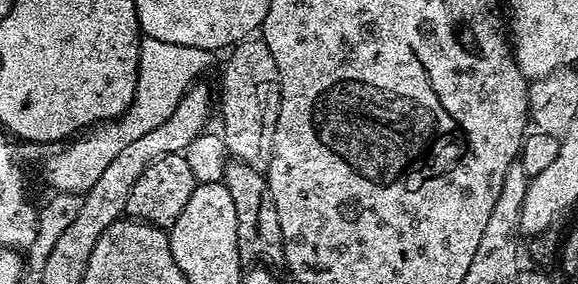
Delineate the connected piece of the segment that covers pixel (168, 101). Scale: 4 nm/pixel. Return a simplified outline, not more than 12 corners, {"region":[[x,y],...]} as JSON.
{"region":[[142,37],[135,96],[46,160],[58,194],[99,175],[175,112],[212,64],[203,48]]}

